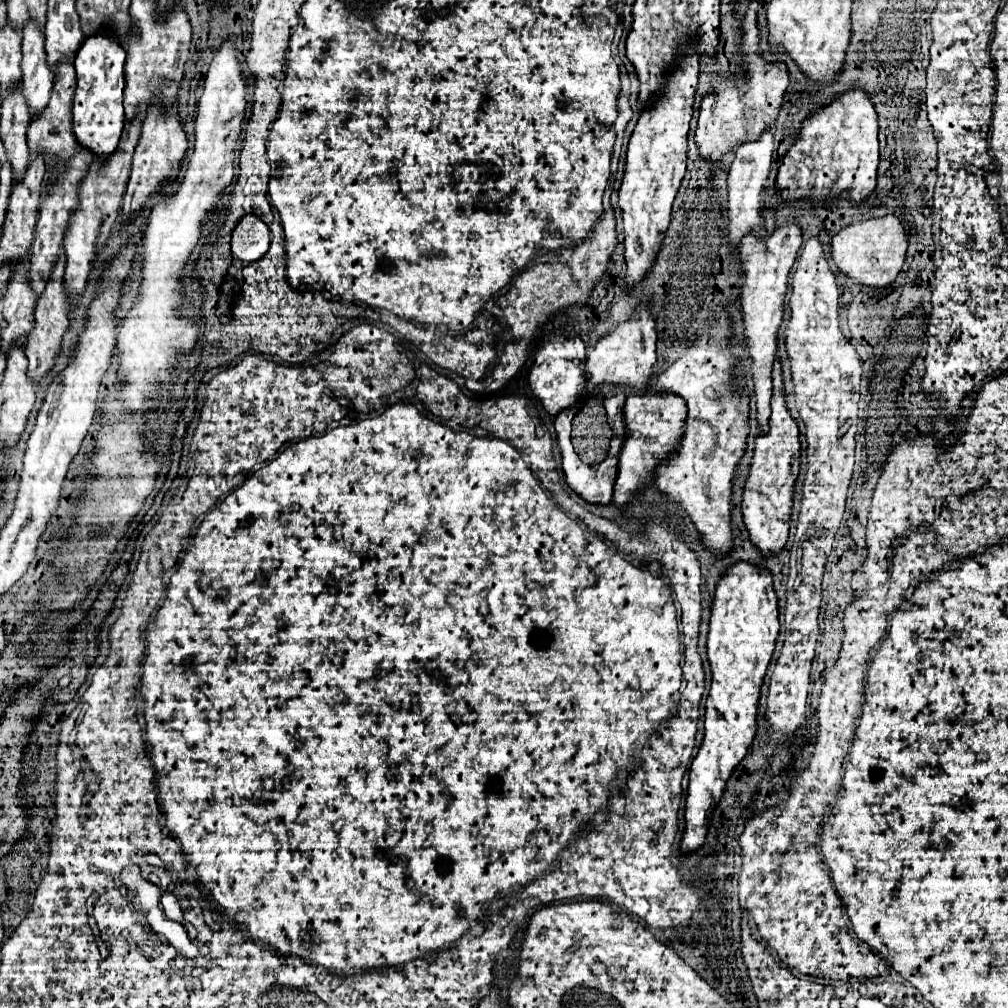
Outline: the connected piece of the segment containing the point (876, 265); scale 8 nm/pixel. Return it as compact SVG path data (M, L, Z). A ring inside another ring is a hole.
M894 215L860 221L844 227L832 237L832 259L840 273L848 275L852 281L864 287L888 287L900 273L906 257L908 239Z

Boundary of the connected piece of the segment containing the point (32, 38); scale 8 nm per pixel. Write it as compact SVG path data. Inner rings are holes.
M28 19L28 23L24 23L22 55L24 97L30 107L30 117L34 117L48 105L54 83L54 73L46 63L44 31L38 27L36 19Z

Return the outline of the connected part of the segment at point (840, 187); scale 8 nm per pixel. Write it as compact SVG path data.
M852 87L832 99L828 105L818 107L814 113L802 121L802 127L792 143L792 147L786 151L776 187L780 189L780 195L784 201L794 201L800 197L816 201L826 201L828 195L836 197L842 191L850 191L850 199L860 203L864 197L868 197L874 187L876 187L876 177L878 177L878 163L880 163L880 153L878 153L878 113L874 109L872 97L862 89L862 87Z

